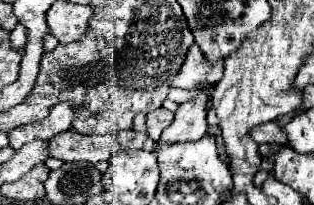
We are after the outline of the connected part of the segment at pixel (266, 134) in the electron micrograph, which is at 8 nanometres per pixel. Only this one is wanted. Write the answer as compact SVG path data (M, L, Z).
M265 122L265 124L259 124L255 126L249 136L257 142L257 144L273 144L273 142L279 142L279 144L287 144L287 136L283 136L283 128L279 128L275 122Z

